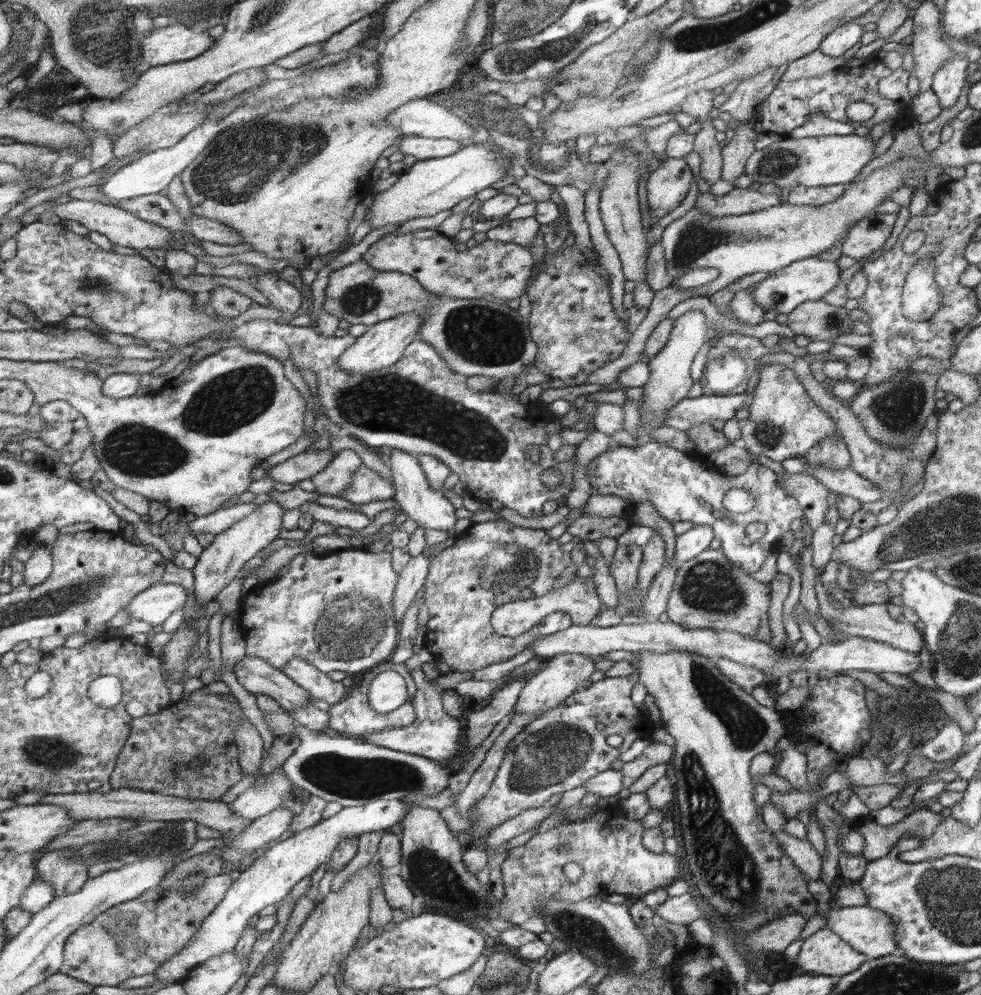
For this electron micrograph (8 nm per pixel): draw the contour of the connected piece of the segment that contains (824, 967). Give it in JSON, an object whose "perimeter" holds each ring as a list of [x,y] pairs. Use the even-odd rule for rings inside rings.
{"perimeter":[[[824,927],[804,940],[796,962],[810,975],[839,978],[854,973],[867,959],[863,952]]]}

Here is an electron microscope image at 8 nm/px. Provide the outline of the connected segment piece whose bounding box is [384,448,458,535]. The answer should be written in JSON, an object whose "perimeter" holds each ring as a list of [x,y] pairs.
{"perimeter":[[[387,448],[384,451],[390,454],[391,480],[395,486],[395,494],[392,499],[399,504],[402,512],[406,513],[410,519],[415,520],[422,528],[448,531],[449,534],[455,535],[454,524],[458,520],[456,509],[442,491],[430,488],[430,483],[418,459],[411,456],[409,452],[397,448]]]}

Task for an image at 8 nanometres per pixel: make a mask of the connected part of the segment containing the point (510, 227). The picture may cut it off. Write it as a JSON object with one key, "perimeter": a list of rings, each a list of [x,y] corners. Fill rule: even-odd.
{"perimeter":[[[522,218],[501,223],[496,228],[486,232],[486,238],[500,242],[518,243],[520,246],[530,249],[530,244],[540,228],[539,220],[534,218]]]}

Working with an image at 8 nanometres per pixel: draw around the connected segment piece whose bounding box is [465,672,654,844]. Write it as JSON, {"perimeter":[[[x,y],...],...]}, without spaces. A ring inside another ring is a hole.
{"perimeter":[[[634,672],[623,677],[604,677],[592,683],[589,688],[580,688],[575,691],[557,708],[542,713],[521,728],[515,739],[508,743],[503,761],[485,797],[477,800],[469,810],[469,816],[473,816],[472,826],[465,832],[469,844],[483,842],[493,829],[516,817],[523,810],[547,806],[547,801],[552,794],[574,790],[586,781],[590,781],[596,774],[610,769],[610,764],[622,752],[626,752],[636,738],[646,738],[652,741],[648,732],[653,732],[653,722],[650,722],[650,717],[644,716],[630,700],[630,690],[638,684],[638,675]],[[612,734],[622,736],[623,743],[620,747],[612,747],[606,741],[606,738]]]}

